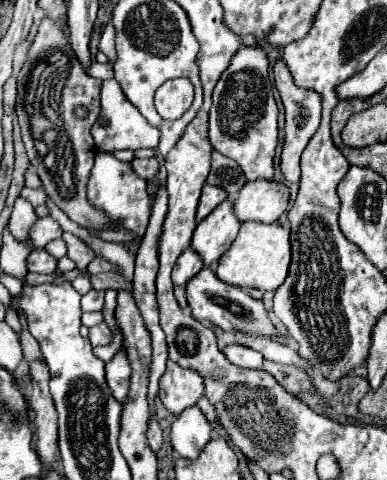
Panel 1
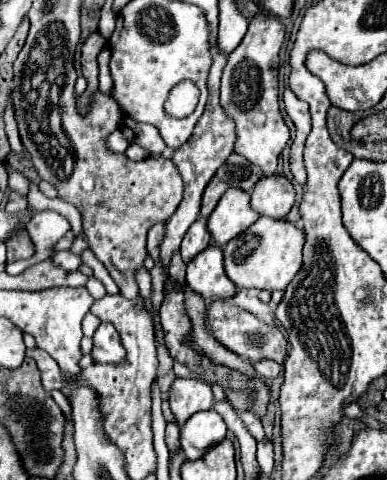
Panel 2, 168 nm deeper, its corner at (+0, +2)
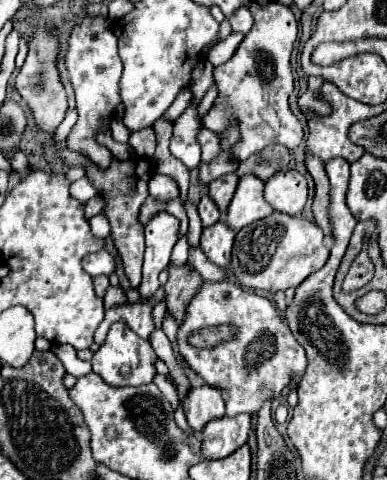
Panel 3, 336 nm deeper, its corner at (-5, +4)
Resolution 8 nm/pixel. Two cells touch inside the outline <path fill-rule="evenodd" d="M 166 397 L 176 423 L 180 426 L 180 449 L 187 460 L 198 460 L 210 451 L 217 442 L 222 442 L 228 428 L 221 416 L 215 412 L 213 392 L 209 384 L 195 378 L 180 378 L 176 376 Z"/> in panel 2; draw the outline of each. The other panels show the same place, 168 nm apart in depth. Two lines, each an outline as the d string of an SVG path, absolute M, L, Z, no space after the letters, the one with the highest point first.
M176 376L166 397L178 426L183 426L192 414L213 408L213 392L209 384L195 378Z
M214 408L192 414L180 426L180 449L187 460L198 460L217 442L222 442L228 428Z

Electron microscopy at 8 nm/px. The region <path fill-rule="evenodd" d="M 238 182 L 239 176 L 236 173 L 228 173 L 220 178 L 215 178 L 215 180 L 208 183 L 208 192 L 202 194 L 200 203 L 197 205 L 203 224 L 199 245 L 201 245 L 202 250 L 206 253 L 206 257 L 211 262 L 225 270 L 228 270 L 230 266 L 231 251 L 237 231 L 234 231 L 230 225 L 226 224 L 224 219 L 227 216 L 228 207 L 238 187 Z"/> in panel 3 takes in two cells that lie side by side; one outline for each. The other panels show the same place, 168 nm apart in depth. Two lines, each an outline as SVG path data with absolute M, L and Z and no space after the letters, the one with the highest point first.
M228 173L208 183L209 196L216 203L223 220L227 216L228 207L234 197L238 182L239 176L236 173Z
M209 191L202 194L197 210L203 224L199 245L211 262L228 270L237 231L221 219L220 211L209 196Z

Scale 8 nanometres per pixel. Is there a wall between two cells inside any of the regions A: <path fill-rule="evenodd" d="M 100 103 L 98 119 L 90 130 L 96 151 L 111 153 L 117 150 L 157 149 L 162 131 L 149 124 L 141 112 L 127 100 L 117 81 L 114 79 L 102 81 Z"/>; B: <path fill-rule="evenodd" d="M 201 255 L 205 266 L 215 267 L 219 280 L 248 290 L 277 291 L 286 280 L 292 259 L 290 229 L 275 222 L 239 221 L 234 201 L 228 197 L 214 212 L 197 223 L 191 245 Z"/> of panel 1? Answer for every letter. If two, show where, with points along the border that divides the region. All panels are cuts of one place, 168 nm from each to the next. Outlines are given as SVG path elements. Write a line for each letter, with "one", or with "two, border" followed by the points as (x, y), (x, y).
A: one
B: two, border (241, 223), (237, 235), (218, 258), (215, 266)

